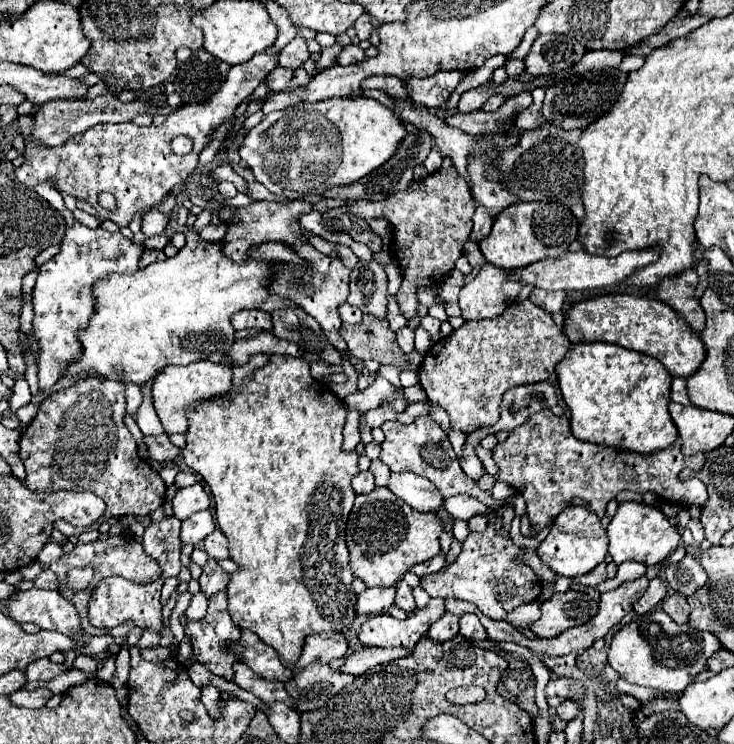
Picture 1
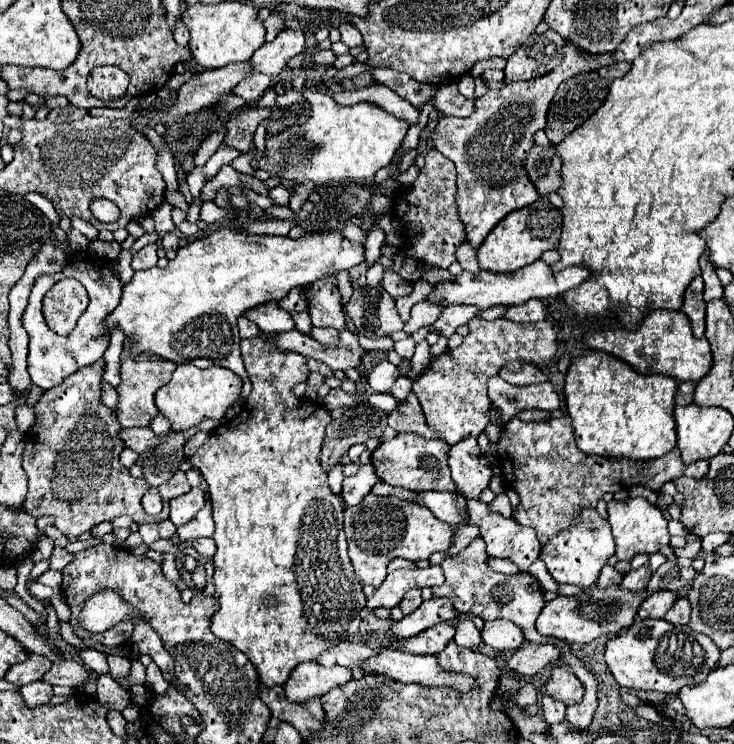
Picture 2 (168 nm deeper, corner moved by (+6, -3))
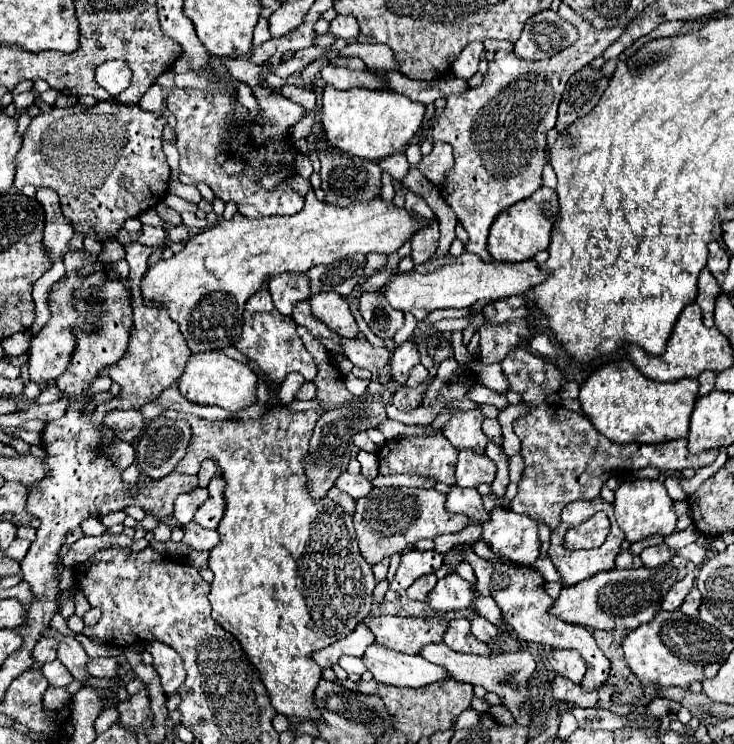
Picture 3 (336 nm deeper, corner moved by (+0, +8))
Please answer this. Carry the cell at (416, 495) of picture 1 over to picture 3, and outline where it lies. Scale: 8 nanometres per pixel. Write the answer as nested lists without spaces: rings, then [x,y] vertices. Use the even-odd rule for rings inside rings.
[[[452,485],[450,493],[446,495],[446,509],[450,513],[464,513],[474,523],[484,523],[490,517],[490,513],[486,513],[482,507],[482,495],[474,487],[464,489]]]

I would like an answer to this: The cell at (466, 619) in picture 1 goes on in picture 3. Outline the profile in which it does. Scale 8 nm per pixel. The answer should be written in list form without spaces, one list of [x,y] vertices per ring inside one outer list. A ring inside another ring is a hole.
[[[476,615],[472,621],[470,621],[470,631],[472,631],[472,635],[476,637],[476,639],[480,639],[480,641],[484,641],[484,643],[490,643],[494,637],[496,637],[496,627],[490,623],[490,621],[486,621],[484,617],[480,617],[480,615]]]

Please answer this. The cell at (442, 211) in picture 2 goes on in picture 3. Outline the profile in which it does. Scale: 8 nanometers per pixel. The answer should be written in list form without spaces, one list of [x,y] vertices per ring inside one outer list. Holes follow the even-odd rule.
[[[434,143],[432,153],[424,155],[422,161],[418,163],[420,173],[438,189],[444,185],[452,167],[454,167],[454,155],[448,143]]]

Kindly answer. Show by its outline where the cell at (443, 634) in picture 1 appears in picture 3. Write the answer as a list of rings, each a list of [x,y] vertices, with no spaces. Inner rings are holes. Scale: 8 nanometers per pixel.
[[[380,615],[368,623],[376,641],[388,649],[416,655],[422,645],[442,643],[442,635],[448,629],[444,617],[394,617]]]

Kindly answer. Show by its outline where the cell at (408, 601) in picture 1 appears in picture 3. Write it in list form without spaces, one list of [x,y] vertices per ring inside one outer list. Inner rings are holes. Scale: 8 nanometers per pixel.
[[[424,575],[424,577],[420,577],[420,579],[414,581],[414,585],[406,591],[408,599],[412,599],[412,601],[426,601],[426,599],[428,599],[428,593],[434,589],[436,581],[438,581],[436,575]]]

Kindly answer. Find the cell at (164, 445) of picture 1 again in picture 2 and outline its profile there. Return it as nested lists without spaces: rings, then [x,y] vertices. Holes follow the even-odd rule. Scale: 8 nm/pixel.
[[[122,428],[120,440],[124,442],[124,448],[130,448],[138,454],[152,450],[158,444],[158,436],[150,428]]]

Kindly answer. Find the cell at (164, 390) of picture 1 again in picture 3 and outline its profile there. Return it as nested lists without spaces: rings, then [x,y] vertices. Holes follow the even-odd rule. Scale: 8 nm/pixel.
[[[222,351],[190,355],[184,373],[178,379],[178,389],[184,399],[196,405],[216,405],[230,413],[250,407],[256,401],[256,375],[244,363],[238,363]]]

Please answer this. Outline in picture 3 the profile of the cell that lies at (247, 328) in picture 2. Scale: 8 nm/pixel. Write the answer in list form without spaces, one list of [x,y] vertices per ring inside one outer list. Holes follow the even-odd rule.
[[[264,281],[262,289],[256,291],[256,293],[250,297],[250,301],[246,303],[246,311],[258,313],[258,311],[272,311],[272,309],[274,309],[274,305],[272,305],[272,301],[270,301],[270,297],[268,297],[266,283],[268,283],[268,281]]]

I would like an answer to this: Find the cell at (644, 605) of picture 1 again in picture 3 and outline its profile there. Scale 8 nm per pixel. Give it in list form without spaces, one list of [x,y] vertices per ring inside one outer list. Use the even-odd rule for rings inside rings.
[[[686,575],[682,581],[678,581],[678,583],[674,583],[672,587],[670,587],[670,591],[666,593],[666,597],[662,599],[662,609],[664,611],[676,611],[680,605],[682,605],[682,601],[684,601],[684,597],[688,595],[688,591],[694,587],[694,575]]]

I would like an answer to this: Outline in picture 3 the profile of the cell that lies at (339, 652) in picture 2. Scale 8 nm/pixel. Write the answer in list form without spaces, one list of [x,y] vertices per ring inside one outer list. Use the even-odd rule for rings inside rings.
[[[380,643],[366,649],[364,665],[376,681],[396,687],[424,687],[448,679],[444,669],[424,661],[420,655],[404,655]]]

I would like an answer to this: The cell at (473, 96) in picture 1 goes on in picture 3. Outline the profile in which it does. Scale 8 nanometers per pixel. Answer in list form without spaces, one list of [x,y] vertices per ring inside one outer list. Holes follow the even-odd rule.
[[[478,41],[472,43],[472,45],[466,45],[464,51],[460,53],[460,57],[452,65],[454,75],[460,77],[460,79],[470,79],[478,71],[478,63],[480,63],[482,51],[484,51],[484,45],[478,43]]]

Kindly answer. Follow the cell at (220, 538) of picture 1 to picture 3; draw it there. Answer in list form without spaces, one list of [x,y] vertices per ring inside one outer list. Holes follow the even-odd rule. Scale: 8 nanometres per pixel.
[[[190,521],[188,525],[184,525],[182,541],[198,551],[210,551],[220,541],[220,537],[218,537],[218,531],[208,531],[208,529],[196,525],[194,521]]]

